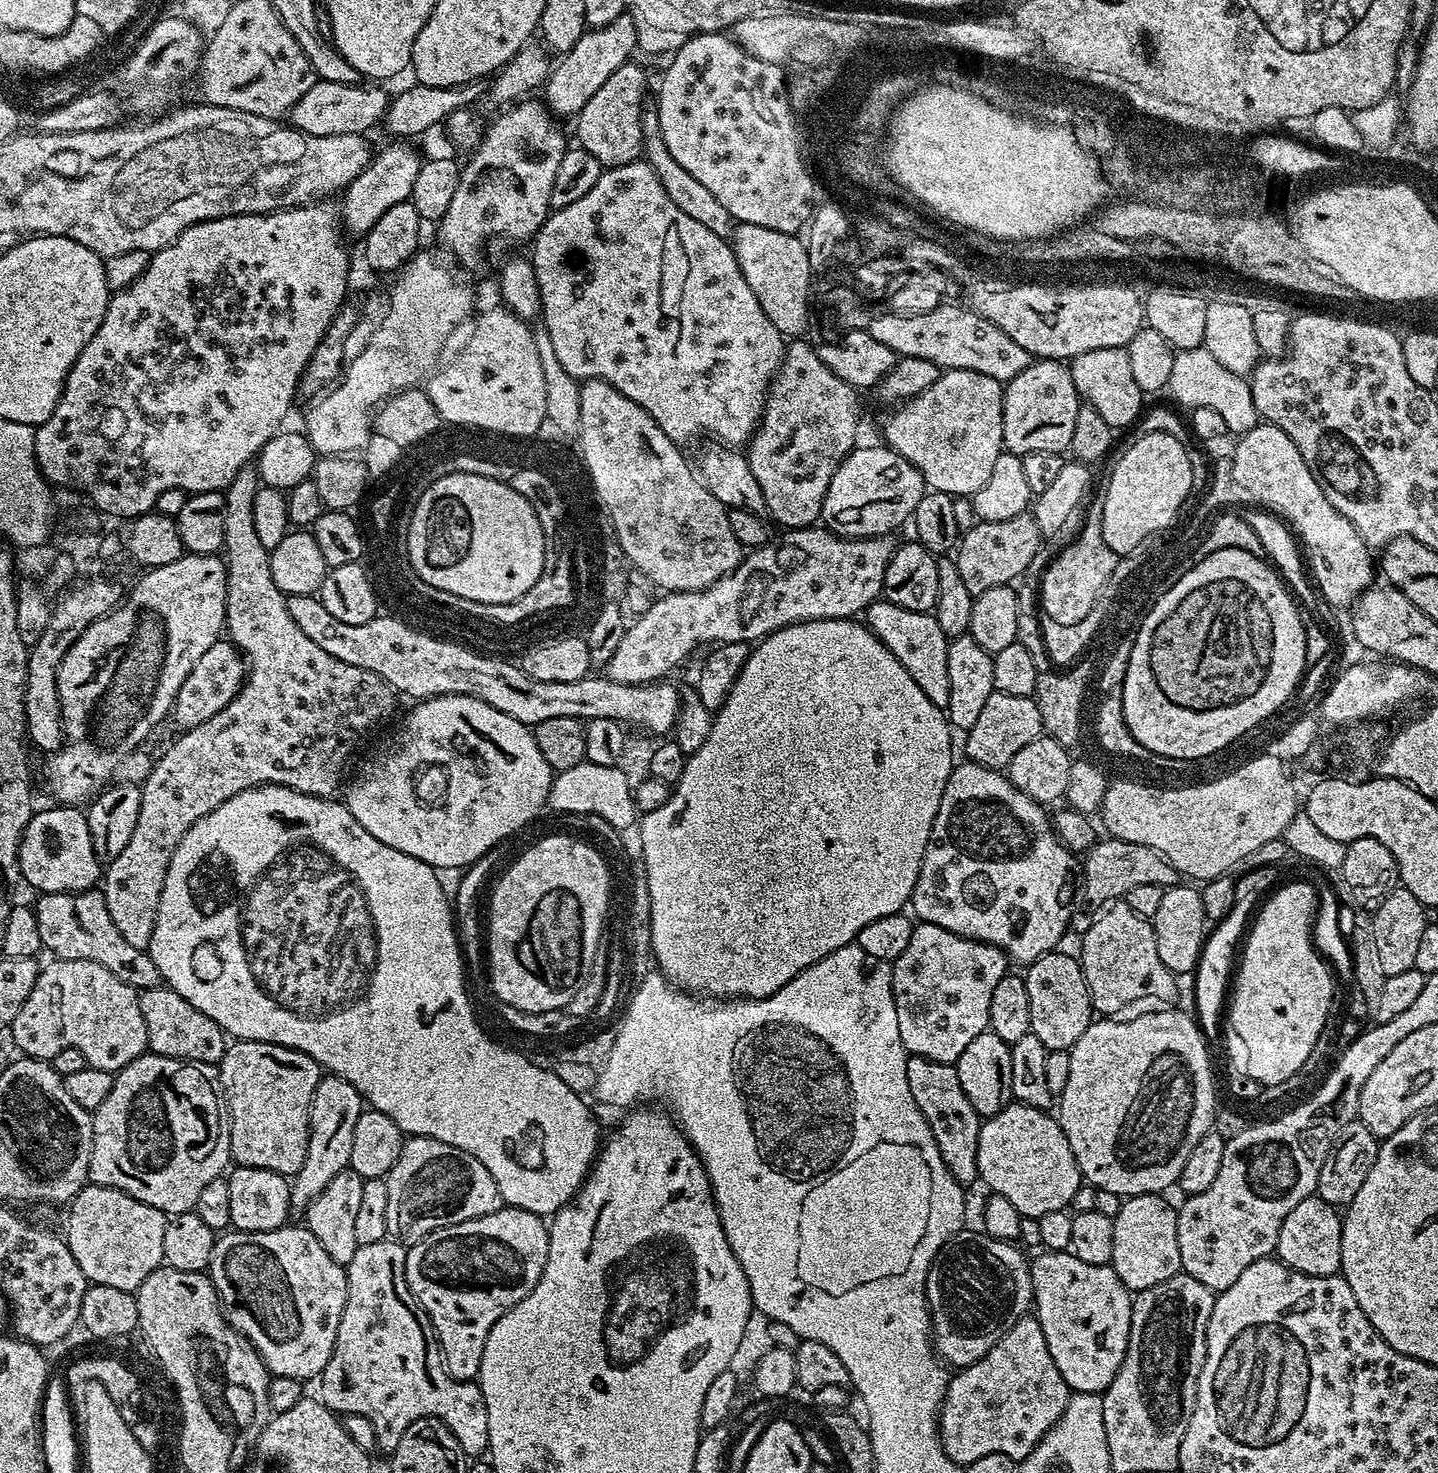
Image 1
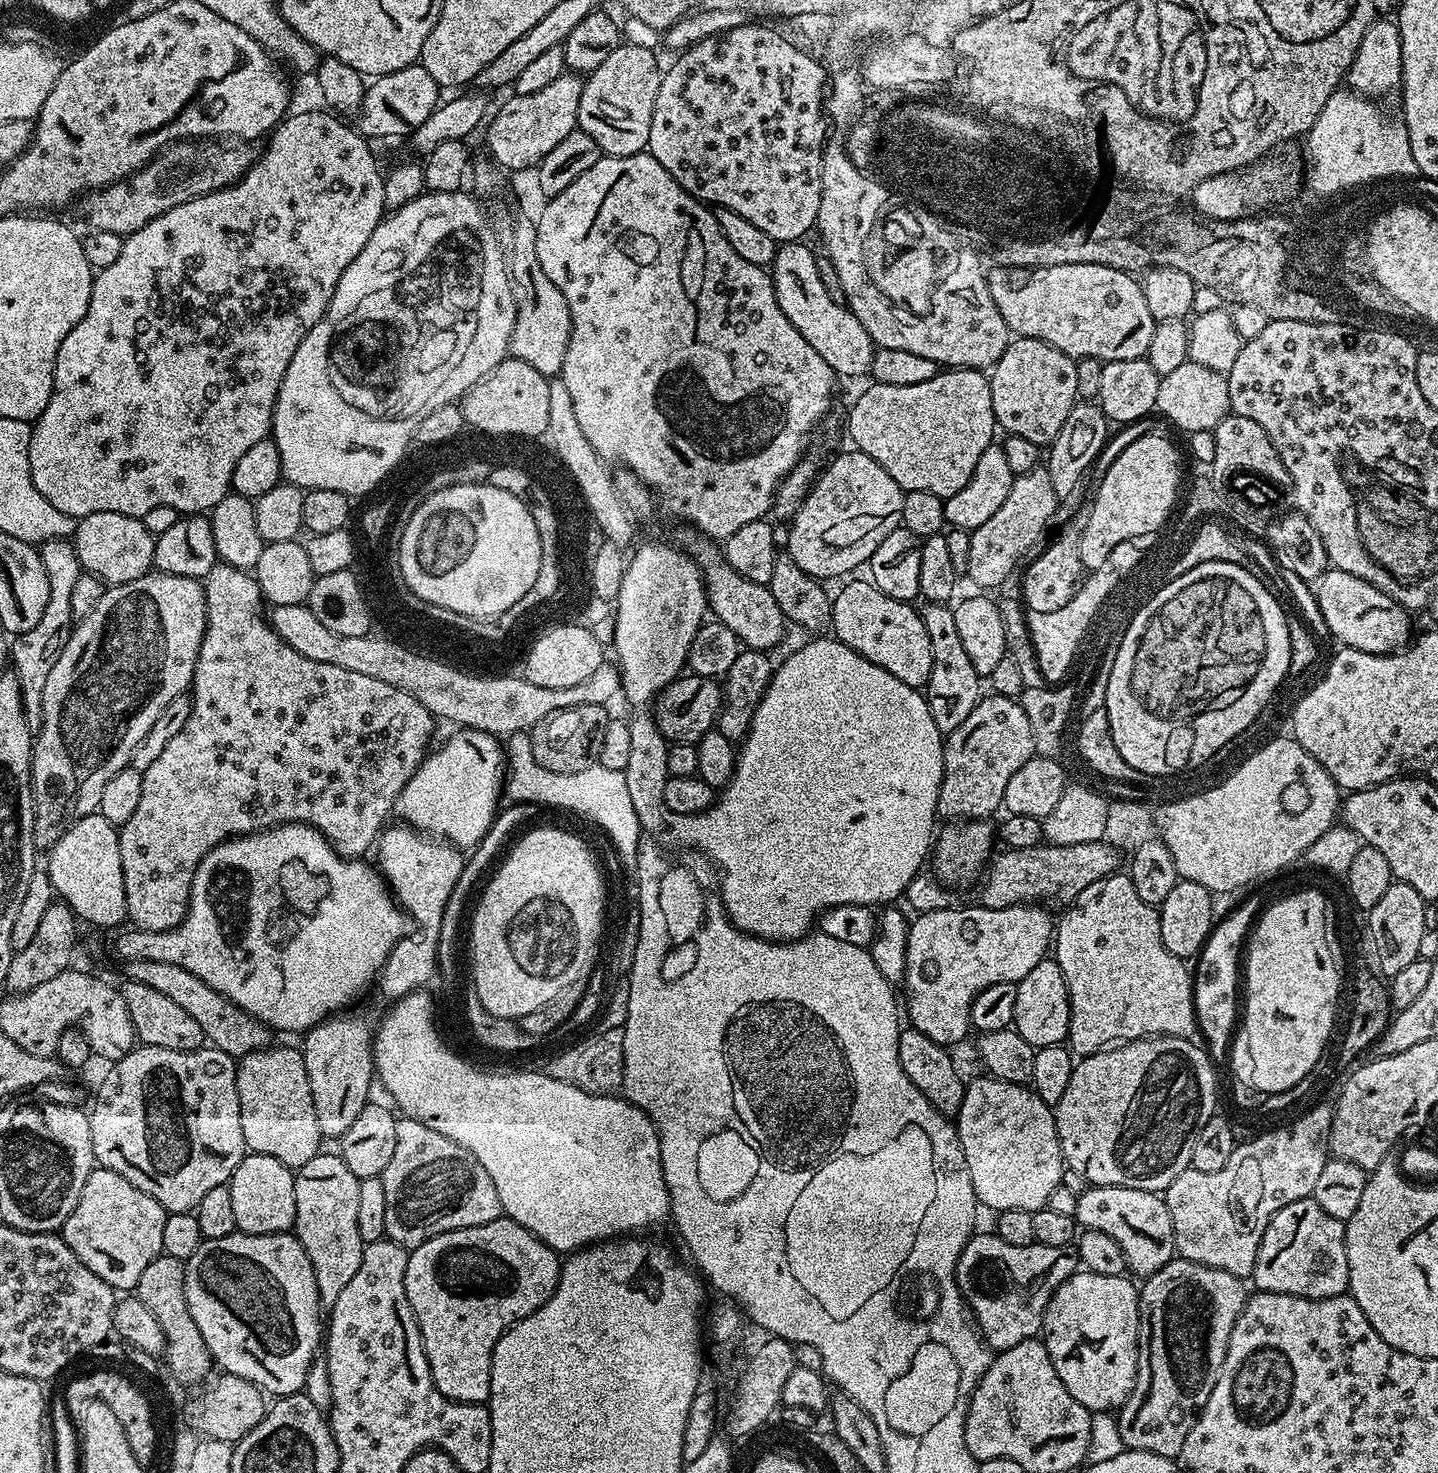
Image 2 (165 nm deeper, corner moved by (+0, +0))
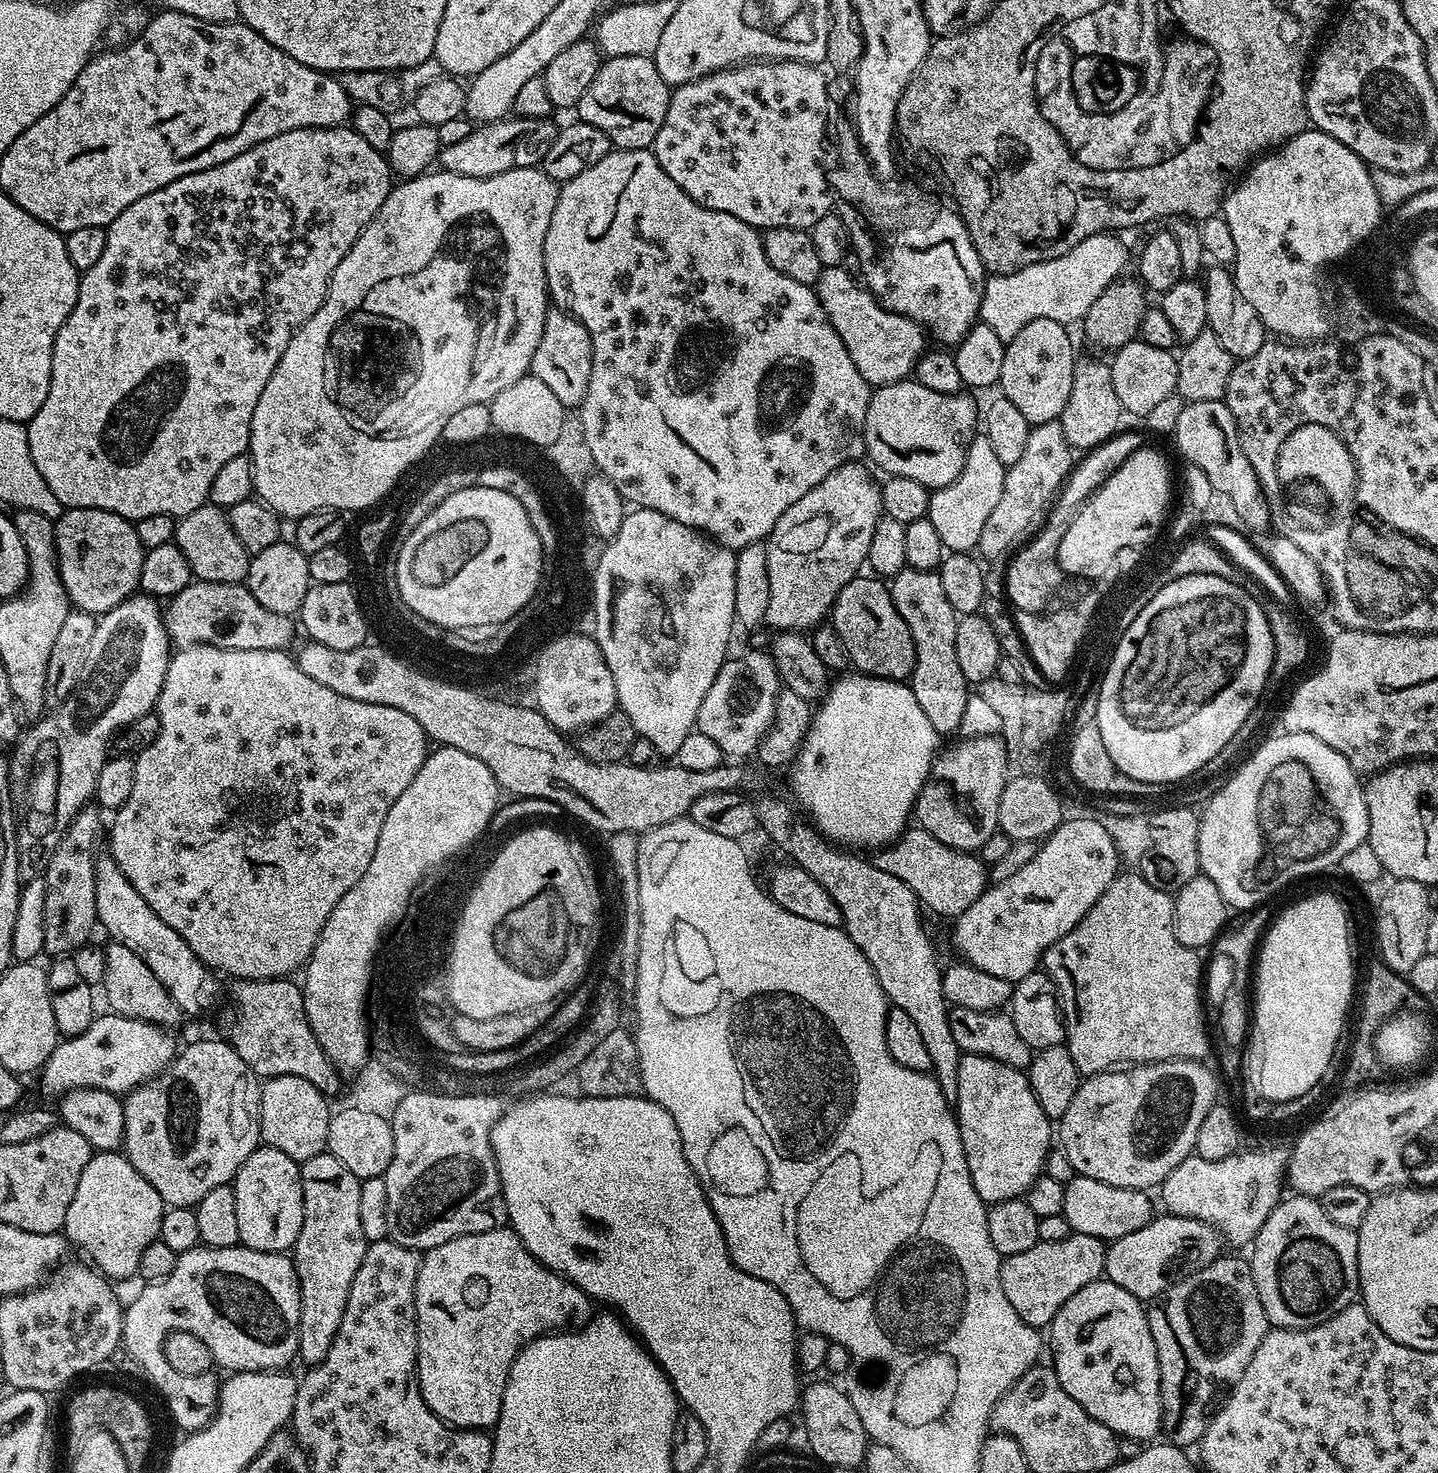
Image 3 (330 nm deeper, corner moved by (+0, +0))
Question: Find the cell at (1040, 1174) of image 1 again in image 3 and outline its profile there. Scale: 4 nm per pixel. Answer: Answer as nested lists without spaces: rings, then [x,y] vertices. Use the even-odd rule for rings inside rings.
[[[961,1055],[954,1111],[978,1198],[991,1206],[1023,1197],[1043,1173],[1046,1158],[1054,1147],[1053,1121],[1038,1106],[1027,1075],[994,1058]]]

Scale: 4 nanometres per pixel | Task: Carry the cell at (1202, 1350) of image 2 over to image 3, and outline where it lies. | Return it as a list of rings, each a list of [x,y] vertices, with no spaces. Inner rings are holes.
[[[1222,1254],[1204,1268],[1174,1282],[1174,1286],[1147,1305],[1146,1311],[1160,1367],[1163,1435],[1177,1446],[1199,1445],[1222,1393],[1240,1381],[1246,1366],[1250,1366],[1250,1358],[1254,1358],[1254,1350],[1262,1346],[1262,1338],[1270,1331],[1262,1298],[1258,1298],[1252,1265],[1247,1259]]]

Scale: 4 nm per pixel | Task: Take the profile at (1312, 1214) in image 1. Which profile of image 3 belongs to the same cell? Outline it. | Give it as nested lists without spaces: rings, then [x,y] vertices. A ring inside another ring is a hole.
[[[1299,1194],[1289,1197],[1289,1200],[1288,1197],[1281,1199],[1261,1226],[1250,1248],[1250,1263],[1254,1282],[1258,1286],[1258,1298],[1262,1298],[1262,1310],[1266,1310],[1269,1325],[1278,1328],[1309,1328],[1334,1318],[1338,1310],[1346,1310],[1346,1306],[1357,1299],[1360,1290],[1357,1229],[1330,1222],[1319,1199]]]

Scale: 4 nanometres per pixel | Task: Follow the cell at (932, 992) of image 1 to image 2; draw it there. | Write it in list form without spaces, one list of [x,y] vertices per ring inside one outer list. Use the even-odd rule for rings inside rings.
[[[1031,903],[1015,904],[1005,908],[955,908],[949,906],[933,912],[921,912],[911,921],[908,930],[906,973],[902,980],[908,983],[906,1016],[911,1027],[922,1030],[934,1042],[953,1046],[972,1028],[972,1003],[982,990],[995,984],[1017,984],[1038,962],[1049,955],[1054,944],[1054,916],[1044,908]]]

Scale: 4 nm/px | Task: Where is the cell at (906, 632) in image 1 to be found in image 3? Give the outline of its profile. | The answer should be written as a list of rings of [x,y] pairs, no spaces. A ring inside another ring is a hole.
[[[857,575],[838,594],[830,609],[830,626],[838,638],[842,638],[849,665],[857,673],[881,676],[883,680],[907,681],[916,661],[916,643],[910,634],[910,626],[902,622],[902,614],[898,614],[894,606],[889,585],[883,579],[864,575]]]

